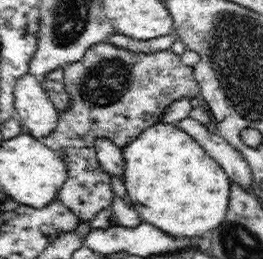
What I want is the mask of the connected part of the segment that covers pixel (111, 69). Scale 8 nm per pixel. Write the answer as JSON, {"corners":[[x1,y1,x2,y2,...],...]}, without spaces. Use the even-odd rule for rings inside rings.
{"corners":[[110,42,96,43,90,46,82,60,69,63,63,67,64,88,70,98,67,110,59,111,58,124,50,134,42,137,42,144,55,150,67,166,66,182,58,190,56,199,62,201,67,209,78,217,80,222,93,220,101,210,110,208,115,196,111,187,111,178,106,174,97,159,95,144,101,138,112,141,120,150,128,146,134,138,161,122,161,116,168,106,180,100,201,98,193,68,181,62,181,57,168,51,152,54,135,53,118,48]]}

